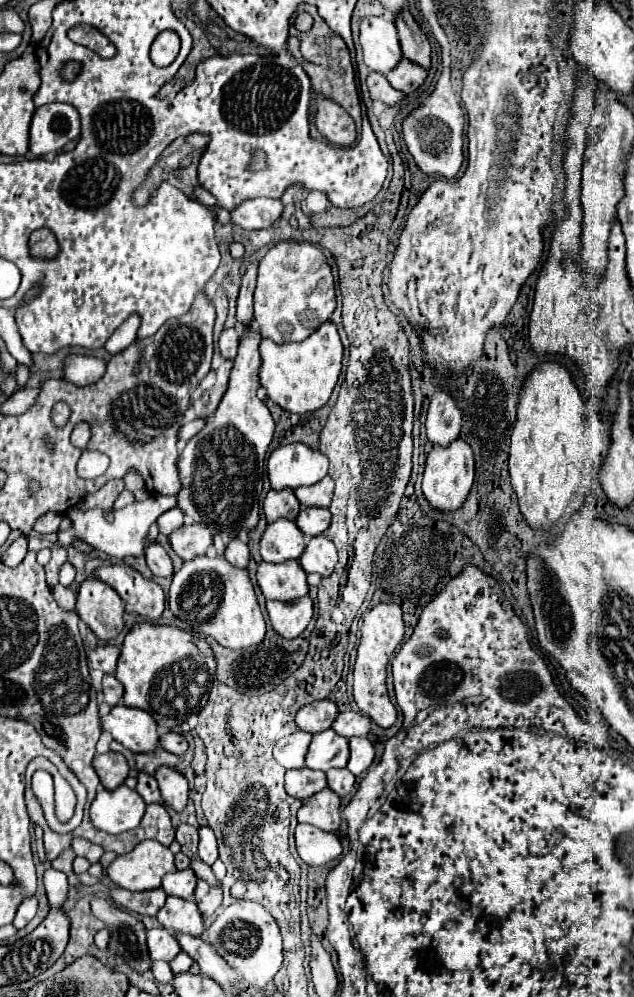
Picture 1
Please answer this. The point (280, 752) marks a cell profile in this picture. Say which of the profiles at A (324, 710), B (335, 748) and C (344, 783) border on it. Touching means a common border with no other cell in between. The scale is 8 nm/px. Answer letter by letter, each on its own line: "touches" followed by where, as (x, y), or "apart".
A: touches (303, 730)
B: touches (306, 753)
C: apart

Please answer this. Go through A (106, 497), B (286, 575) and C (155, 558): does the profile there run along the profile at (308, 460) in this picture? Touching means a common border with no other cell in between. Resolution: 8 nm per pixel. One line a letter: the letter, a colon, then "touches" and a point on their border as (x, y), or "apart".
A: apart
B: apart
C: apart

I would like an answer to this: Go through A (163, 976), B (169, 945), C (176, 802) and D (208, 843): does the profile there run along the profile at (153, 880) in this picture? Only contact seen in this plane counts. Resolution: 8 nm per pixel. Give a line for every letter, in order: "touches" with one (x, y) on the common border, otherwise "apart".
A: apart
B: apart
C: apart
D: apart

